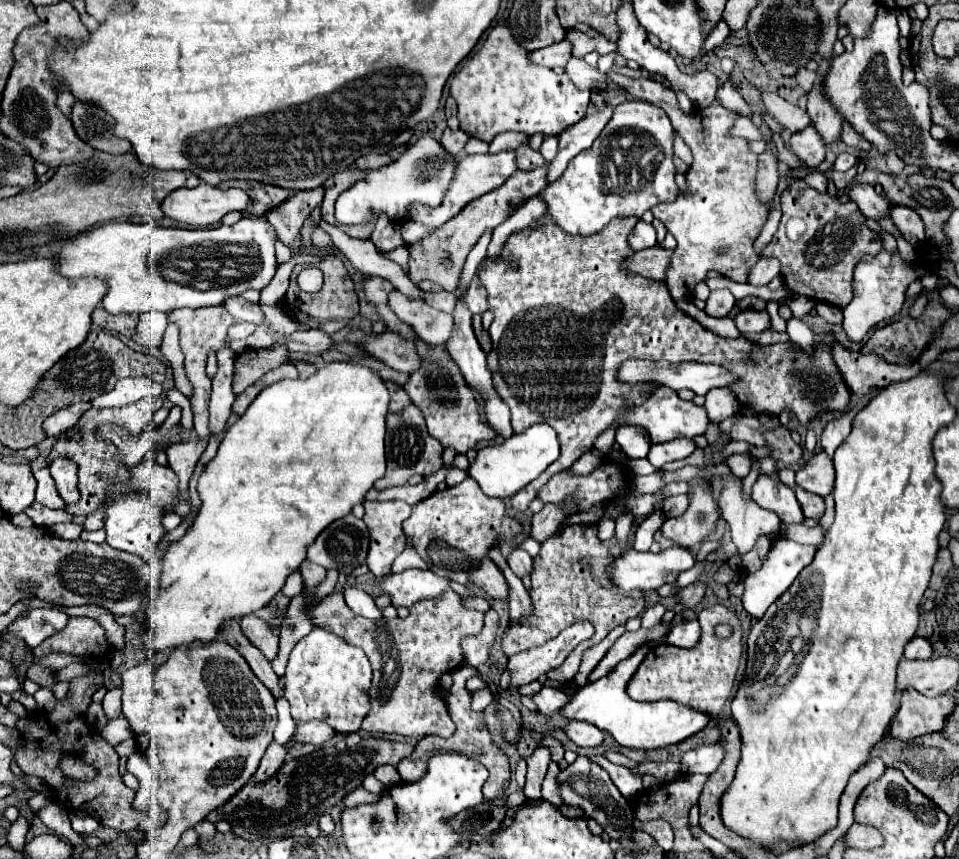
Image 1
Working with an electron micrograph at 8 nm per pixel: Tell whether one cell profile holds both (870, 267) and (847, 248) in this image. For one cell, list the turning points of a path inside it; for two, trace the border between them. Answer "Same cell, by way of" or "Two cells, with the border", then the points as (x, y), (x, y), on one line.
Two cells, with the border (842, 309), (853, 299), (854, 271), (856, 267), (864, 257), (876, 256), (882, 249)

